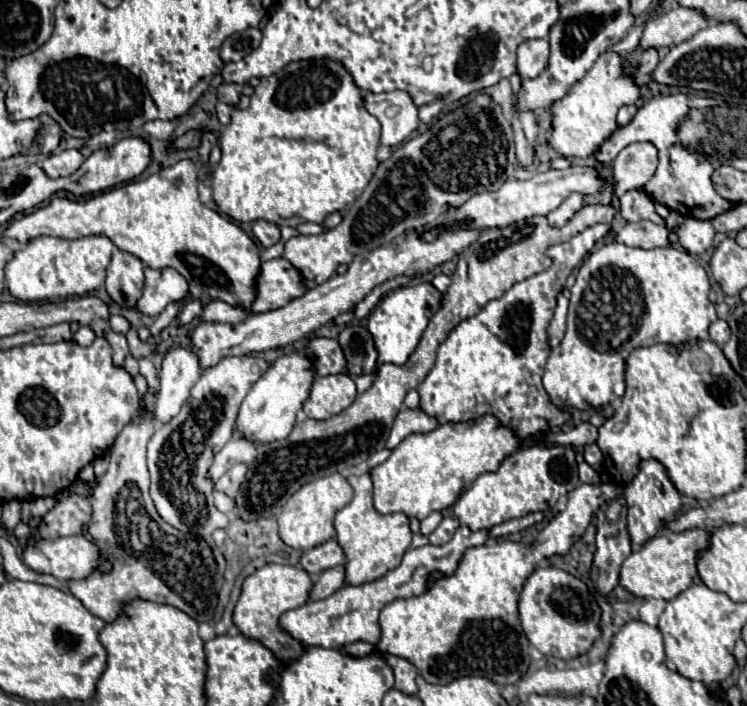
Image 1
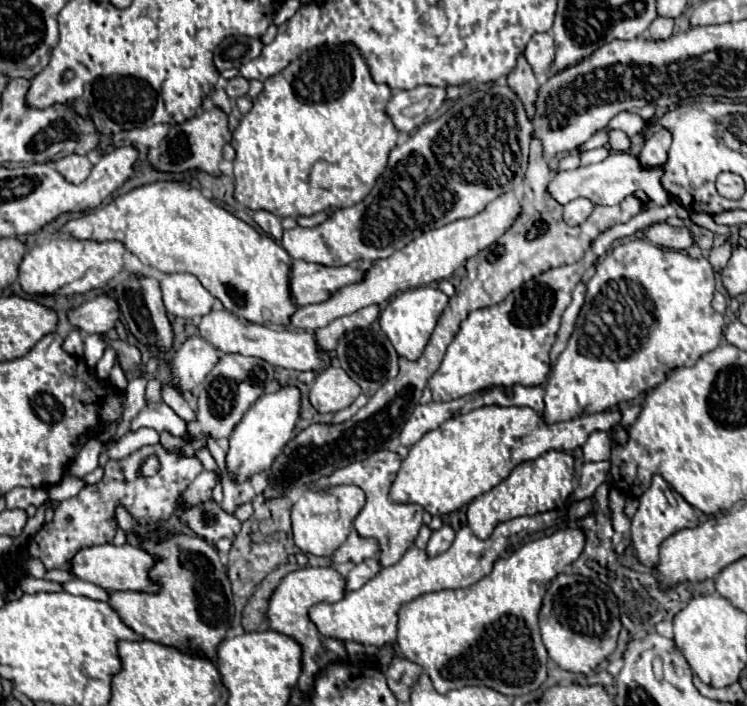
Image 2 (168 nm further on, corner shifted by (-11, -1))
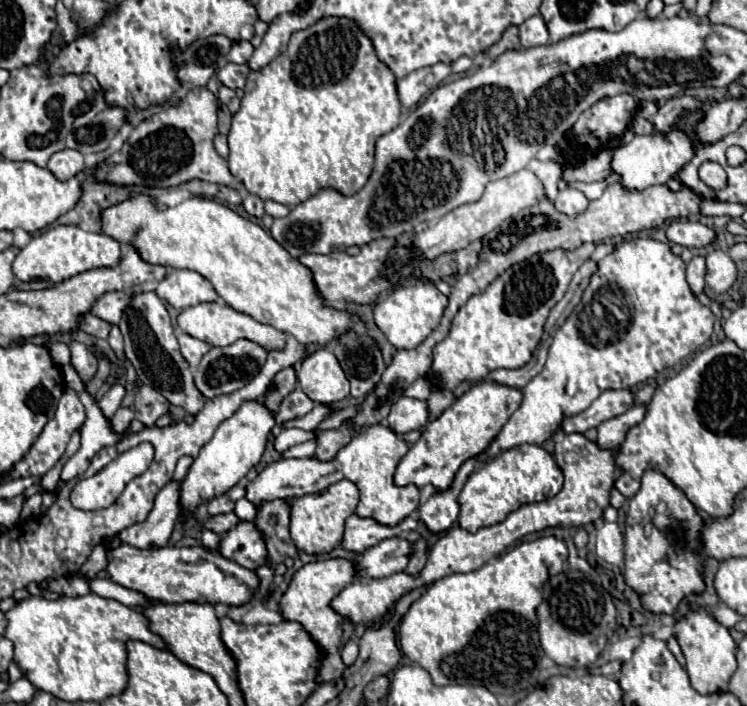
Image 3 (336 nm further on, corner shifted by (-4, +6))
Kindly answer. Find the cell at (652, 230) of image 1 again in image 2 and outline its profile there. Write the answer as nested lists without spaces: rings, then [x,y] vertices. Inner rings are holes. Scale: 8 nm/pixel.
[[[667,222],[653,224],[647,232],[645,238],[653,244],[671,248],[671,250],[687,250],[691,244],[695,244],[693,234],[687,228],[673,228]]]

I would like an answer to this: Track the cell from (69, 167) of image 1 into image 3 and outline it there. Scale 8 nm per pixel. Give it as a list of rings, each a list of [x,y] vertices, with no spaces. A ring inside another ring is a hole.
[[[62,149],[58,153],[54,153],[48,161],[48,169],[60,179],[66,181],[70,177],[74,177],[76,173],[84,171],[84,157],[80,151],[74,149]]]

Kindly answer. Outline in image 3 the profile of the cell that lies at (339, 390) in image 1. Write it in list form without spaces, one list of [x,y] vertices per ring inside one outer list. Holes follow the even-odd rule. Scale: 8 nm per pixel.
[[[328,349],[306,355],[298,371],[298,381],[314,403],[330,405],[350,395],[350,383],[338,359]]]

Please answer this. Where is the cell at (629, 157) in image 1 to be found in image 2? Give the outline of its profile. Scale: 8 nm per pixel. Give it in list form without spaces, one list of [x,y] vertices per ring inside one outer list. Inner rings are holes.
[[[657,128],[645,142],[639,160],[643,166],[663,166],[667,162],[667,152],[671,146],[671,134],[667,128]]]

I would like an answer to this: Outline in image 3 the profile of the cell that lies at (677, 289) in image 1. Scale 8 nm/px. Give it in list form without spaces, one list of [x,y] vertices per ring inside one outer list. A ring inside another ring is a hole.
[[[646,237],[616,245],[610,255],[598,261],[598,271],[592,275],[582,301],[556,331],[542,373],[524,387],[520,407],[496,441],[484,455],[468,459],[460,467],[448,491],[436,491],[420,505],[420,519],[434,533],[448,531],[458,519],[458,493],[480,463],[524,443],[544,443],[558,431],[564,417],[584,411],[602,391],[634,387],[678,365],[710,339],[712,325],[712,311],[692,293],[686,281],[686,263],[670,251],[670,245]]]

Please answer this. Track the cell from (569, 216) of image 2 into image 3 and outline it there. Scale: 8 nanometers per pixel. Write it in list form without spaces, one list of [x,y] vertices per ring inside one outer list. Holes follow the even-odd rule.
[[[568,187],[568,189],[562,189],[558,193],[558,197],[554,201],[554,207],[564,215],[574,217],[574,215],[580,215],[588,207],[588,199],[584,197],[582,191]]]

